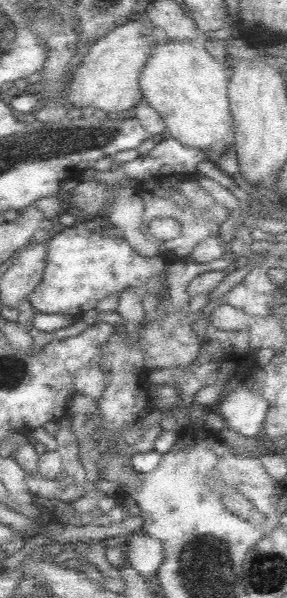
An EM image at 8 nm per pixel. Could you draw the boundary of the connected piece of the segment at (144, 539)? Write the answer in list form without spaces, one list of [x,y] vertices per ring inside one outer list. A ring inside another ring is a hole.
[[[136,533],[126,543],[126,561],[141,577],[155,577],[165,557],[162,543],[157,538]]]

